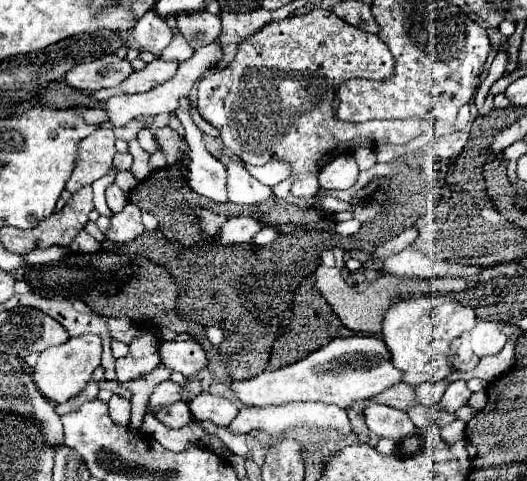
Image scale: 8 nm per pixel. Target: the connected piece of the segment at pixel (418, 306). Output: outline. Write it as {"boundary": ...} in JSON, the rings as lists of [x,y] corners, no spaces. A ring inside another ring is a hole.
{"boundary":[[[409,296],[397,300],[383,316],[383,342],[391,352],[391,362],[405,372],[403,382],[421,384],[443,380],[453,368],[449,364],[449,344],[461,332],[475,326],[475,310],[449,296]]]}

